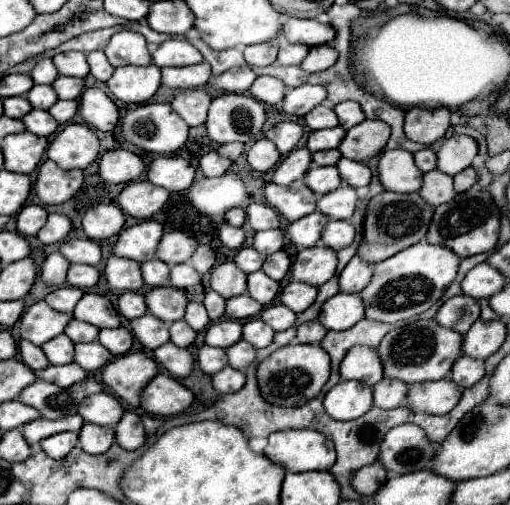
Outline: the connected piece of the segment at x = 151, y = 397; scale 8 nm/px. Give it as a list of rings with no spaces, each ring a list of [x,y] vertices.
[[[157,374],[141,394],[141,408],[155,416],[175,416],[193,404],[195,396],[169,374]]]

